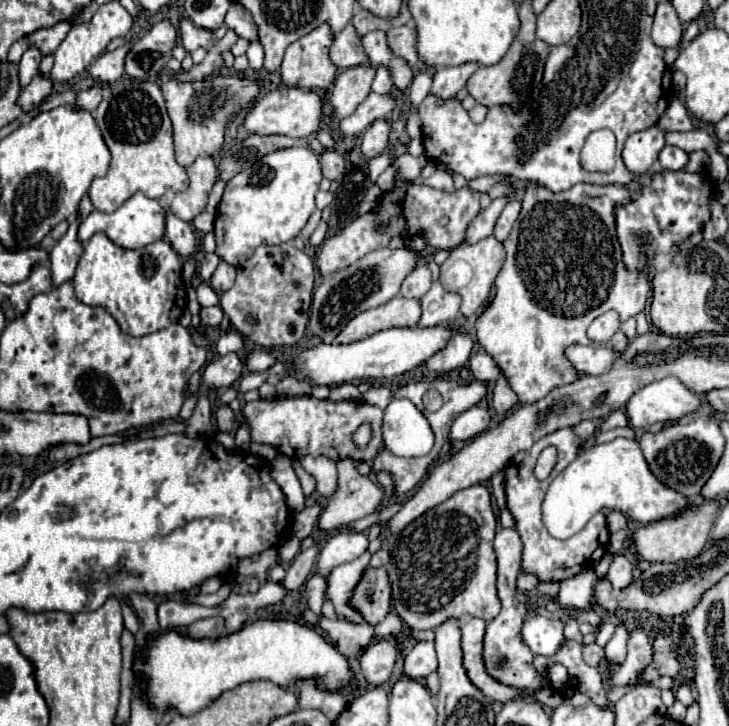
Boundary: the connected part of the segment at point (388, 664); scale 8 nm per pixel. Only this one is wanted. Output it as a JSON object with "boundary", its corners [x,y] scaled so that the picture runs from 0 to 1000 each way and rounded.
{"boundary":[[[524,877],[524,880],[516,880],[510,888],[505,888],[491,908],[502,938],[508,944],[529,941],[538,930],[543,902],[546,902],[543,886],[535,880]]]}

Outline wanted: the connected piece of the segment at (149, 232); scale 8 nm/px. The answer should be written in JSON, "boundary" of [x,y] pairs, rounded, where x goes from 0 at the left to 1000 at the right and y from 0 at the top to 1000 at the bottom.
{"boundary":[[[198,266],[181,269],[167,285],[162,285],[154,293],[140,293],[140,291],[126,291],[107,315],[107,329],[115,335],[121,332],[129,321],[143,318],[159,337],[170,343],[192,343],[206,335],[219,332],[228,324],[228,288],[219,282],[217,274],[206,274]]]}

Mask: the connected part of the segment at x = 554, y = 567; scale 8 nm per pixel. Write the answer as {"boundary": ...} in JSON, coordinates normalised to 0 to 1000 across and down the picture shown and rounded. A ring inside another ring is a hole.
{"boundary":[[[779,588],[779,591],[771,591],[771,594],[754,596],[754,599],[743,602],[743,605],[738,605],[727,618],[708,624],[702,638],[697,638],[697,643],[694,643],[694,665],[691,665],[694,690],[697,690],[700,707],[708,715],[708,731],[713,734],[716,748],[719,748],[716,784],[727,787],[727,789],[735,789],[741,800],[774,800],[774,798],[782,798],[790,789],[798,789],[798,787],[815,781],[826,770],[826,764],[831,762],[834,726],[831,726],[831,715],[829,715],[826,707],[818,707],[796,734],[790,734],[790,737],[785,737],[782,742],[774,742],[774,745],[757,740],[752,734],[752,729],[746,726],[746,720],[743,720],[743,690],[746,690],[749,674],[760,663],[760,657],[782,635],[790,632],[793,616],[796,616],[796,605],[787,599],[785,588]],[[752,613],[760,613],[765,618],[765,638],[763,638],[763,643],[760,643],[760,649],[757,649],[757,654],[752,660],[738,663],[733,657],[733,640],[735,640],[735,632],[741,627],[741,621],[746,616],[752,616]]]}

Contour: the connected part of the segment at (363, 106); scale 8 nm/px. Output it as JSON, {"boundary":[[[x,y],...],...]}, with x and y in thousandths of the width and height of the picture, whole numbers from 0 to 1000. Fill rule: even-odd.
{"boundary":[[[508,128],[494,145],[491,150],[466,167],[466,178],[475,186],[494,186],[505,172],[510,172],[516,164],[532,161],[543,147],[543,136],[538,134],[538,128]]]}

